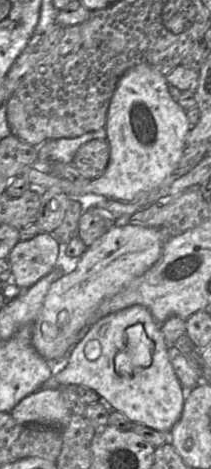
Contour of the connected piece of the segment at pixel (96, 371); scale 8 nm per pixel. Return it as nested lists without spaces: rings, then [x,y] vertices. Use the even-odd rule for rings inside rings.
[[[134,305],[107,315],[91,325],[64,361],[54,365],[52,380],[58,386],[85,386],[95,391],[111,410],[122,412],[132,422],[170,432],[180,419],[184,401],[194,388],[182,388],[168,357],[168,345],[159,324],[144,306]]]

